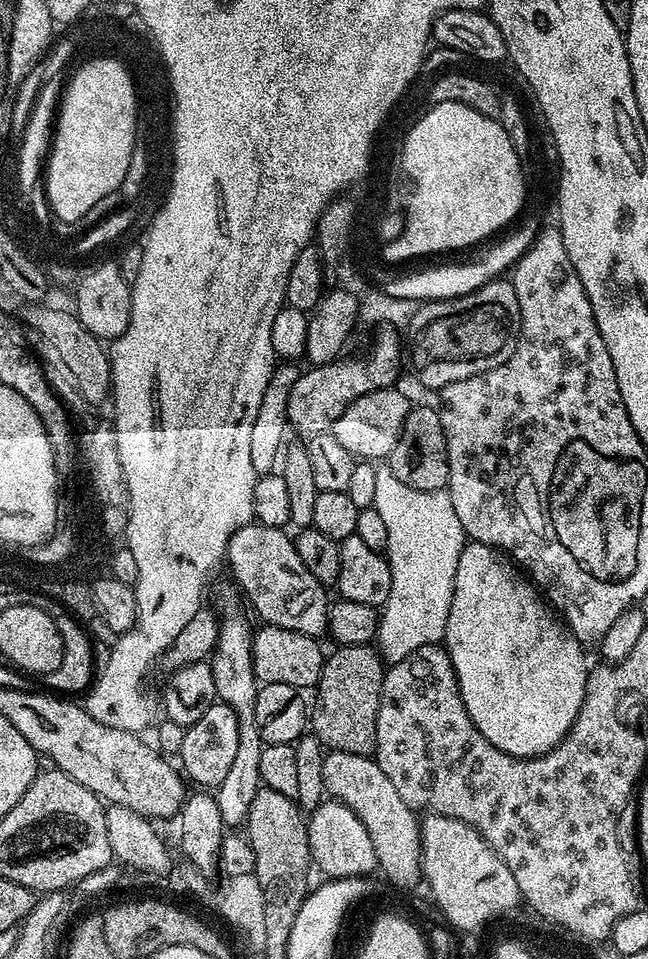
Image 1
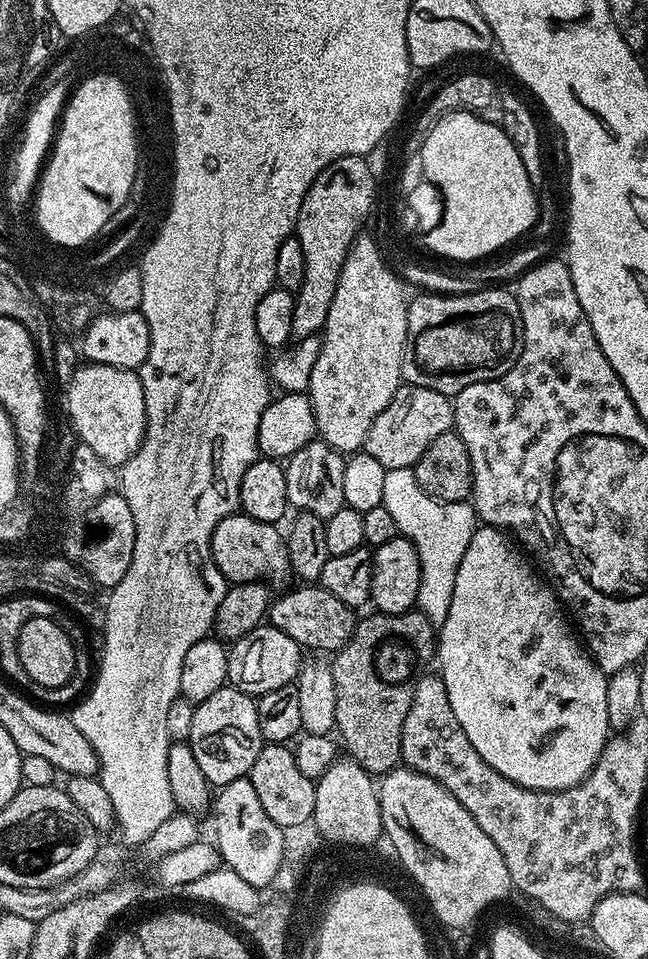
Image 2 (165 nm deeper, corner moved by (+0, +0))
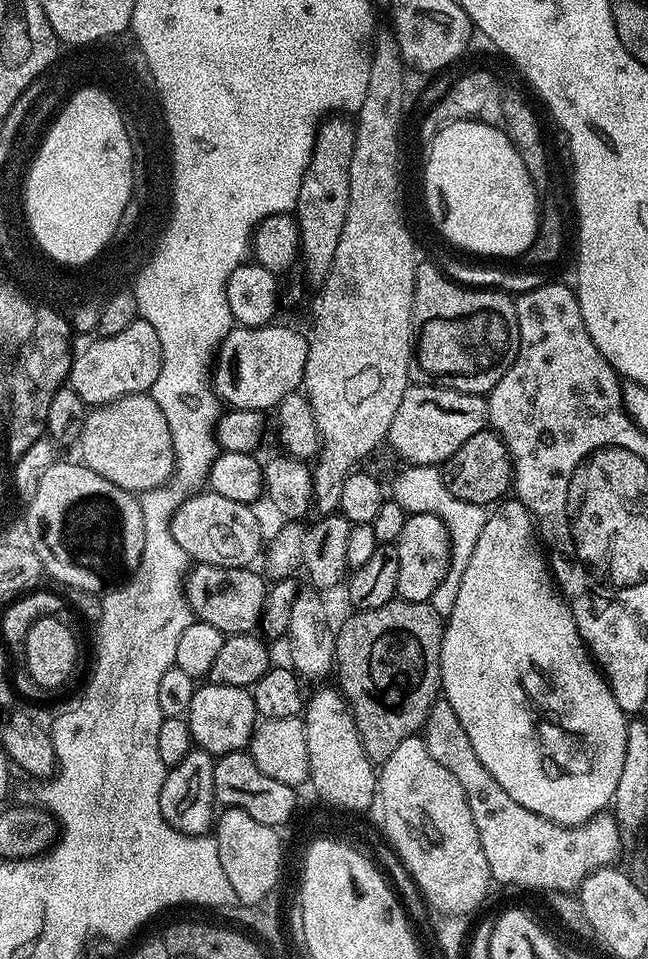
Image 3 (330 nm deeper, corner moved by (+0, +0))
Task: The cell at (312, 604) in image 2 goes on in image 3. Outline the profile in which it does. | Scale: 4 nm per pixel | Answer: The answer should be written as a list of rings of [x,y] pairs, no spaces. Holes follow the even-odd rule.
[[[196,564],[187,573],[184,585],[184,595],[192,607],[196,620],[214,626],[225,634],[248,634],[252,628],[261,623],[264,615],[264,603],[268,597],[269,585],[260,581],[251,567],[227,568],[213,564]]]

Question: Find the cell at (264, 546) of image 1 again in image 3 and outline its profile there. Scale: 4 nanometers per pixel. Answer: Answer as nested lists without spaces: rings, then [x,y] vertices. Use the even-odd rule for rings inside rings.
[[[201,490],[183,500],[172,516],[170,530],[178,546],[186,550],[189,561],[196,564],[242,568],[251,565],[251,560],[262,550],[258,522],[251,507],[222,498],[222,494],[211,490]]]

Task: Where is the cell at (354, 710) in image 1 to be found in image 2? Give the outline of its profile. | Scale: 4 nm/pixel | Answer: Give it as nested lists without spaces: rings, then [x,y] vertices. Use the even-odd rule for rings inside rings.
[[[418,610],[404,612],[400,616],[371,615],[365,620],[363,617],[357,623],[354,634],[346,642],[346,646],[342,646],[340,651],[331,657],[330,667],[334,674],[335,731],[340,732],[339,743],[358,766],[365,768],[373,777],[380,778],[401,763],[402,722],[406,720],[410,702],[414,698],[414,681],[427,669],[424,667],[431,660],[433,663],[437,655],[438,632],[433,621],[426,619]]]

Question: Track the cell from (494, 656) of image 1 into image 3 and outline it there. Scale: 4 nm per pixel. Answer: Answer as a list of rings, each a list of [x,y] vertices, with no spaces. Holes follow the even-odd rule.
[[[501,499],[485,515],[482,534],[462,574],[462,586],[458,586],[454,610],[446,617],[440,687],[443,699],[454,706],[474,754],[514,802],[550,822],[571,825],[585,824],[613,803],[630,720],[614,702],[603,671],[578,634],[572,610],[542,551],[532,512],[521,500]]]

